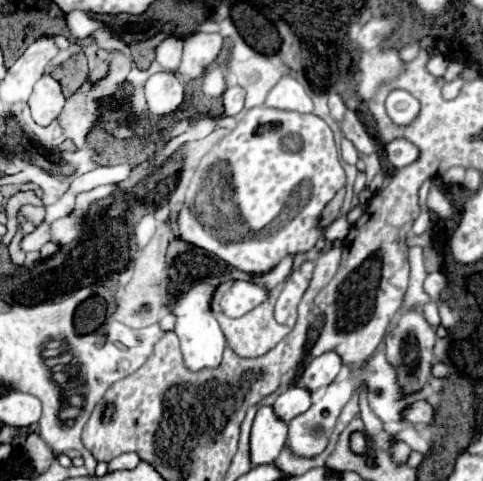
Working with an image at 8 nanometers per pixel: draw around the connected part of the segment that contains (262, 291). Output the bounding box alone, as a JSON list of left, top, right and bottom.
[211,281,269,317]

